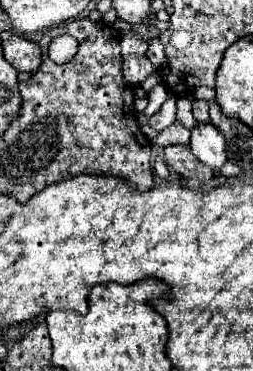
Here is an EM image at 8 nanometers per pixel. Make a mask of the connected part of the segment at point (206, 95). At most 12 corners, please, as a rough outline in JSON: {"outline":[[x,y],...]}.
{"outline":[[197,86],[193,98],[211,104],[215,90]]}

